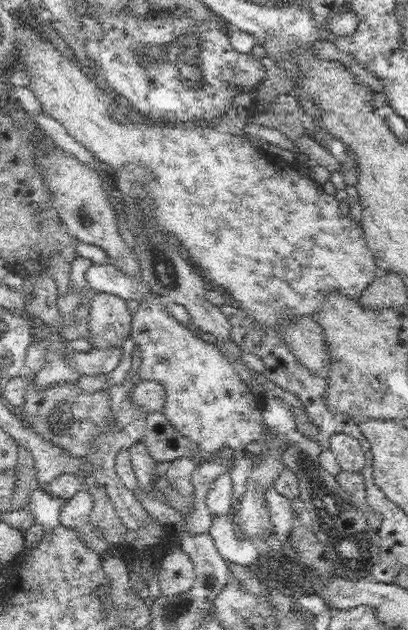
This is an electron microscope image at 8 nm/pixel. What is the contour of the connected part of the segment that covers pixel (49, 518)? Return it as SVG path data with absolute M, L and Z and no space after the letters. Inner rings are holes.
M38 486L33 490L28 506L44 534L51 532L53 528L57 528L57 524L60 524L59 512L65 506L65 502L67 499L53 497L47 491L43 492Z

